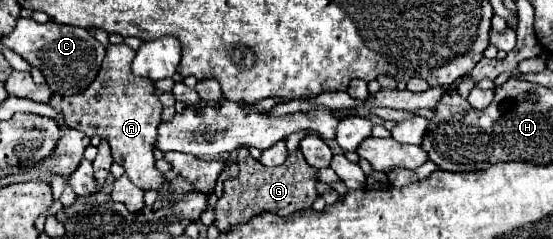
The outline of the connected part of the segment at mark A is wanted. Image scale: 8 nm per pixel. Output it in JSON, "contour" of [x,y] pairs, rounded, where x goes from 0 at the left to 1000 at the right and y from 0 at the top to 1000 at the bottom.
{"contour":[[[197,184],[186,276],[183,276],[175,326],[168,335],[168,351],[146,393],[114,410],[110,452],[114,452],[118,519],[125,536],[146,544],[157,569],[175,561],[186,586],[193,586],[197,611],[201,611],[201,636],[204,636],[204,669],[226,703],[226,728],[233,736],[233,753],[244,778],[251,778],[259,795],[277,787],[284,803],[306,803],[302,770],[295,762],[295,728],[288,711],[280,711],[280,661],[277,661],[277,611],[280,611],[277,594],[284,577],[284,527],[291,519],[291,452],[295,444],[280,402],[277,343],[262,335],[262,326],[251,326],[251,318],[241,318],[241,301],[237,301],[241,234],[244,234],[244,209],[237,209],[230,184]]]}

